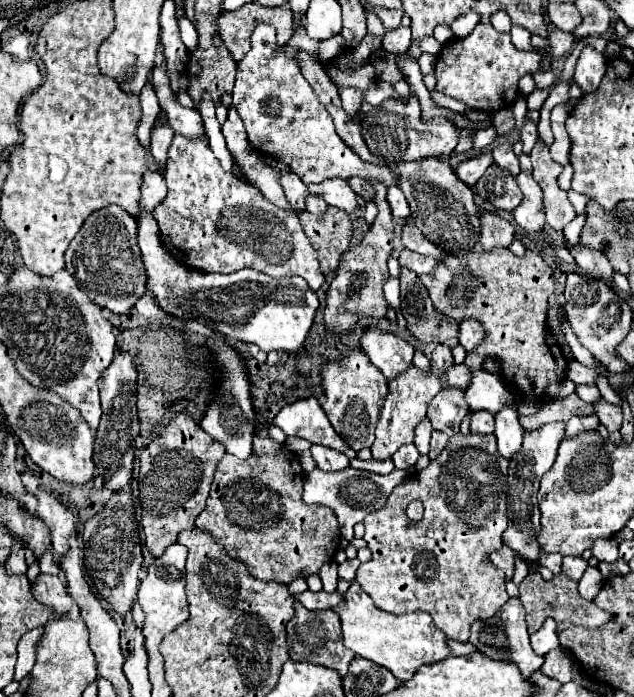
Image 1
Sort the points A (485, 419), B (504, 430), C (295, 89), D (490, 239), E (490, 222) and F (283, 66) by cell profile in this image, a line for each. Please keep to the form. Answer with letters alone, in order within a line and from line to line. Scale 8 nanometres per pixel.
A
B
C F
D E

